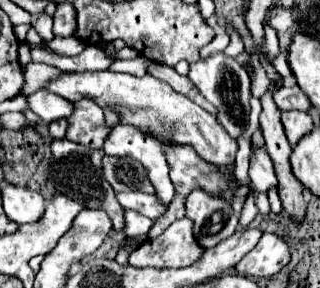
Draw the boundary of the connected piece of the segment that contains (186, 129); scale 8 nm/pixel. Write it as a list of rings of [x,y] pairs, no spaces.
[[[85,71],[85,73],[71,73],[71,75],[61,73],[59,77],[51,79],[43,89],[55,95],[61,95],[71,103],[79,99],[91,99],[99,107],[115,111],[119,115],[119,123],[133,125],[145,135],[151,135],[161,143],[169,141],[169,143],[193,147],[203,161],[207,161],[209,165],[215,165],[217,169],[231,167],[235,163],[235,153],[239,145],[235,139],[227,135],[227,131],[219,125],[219,121],[211,113],[195,105],[191,99],[187,99],[185,95],[179,95],[167,83],[151,75],[133,77],[133,75],[111,73],[111,71]]]

